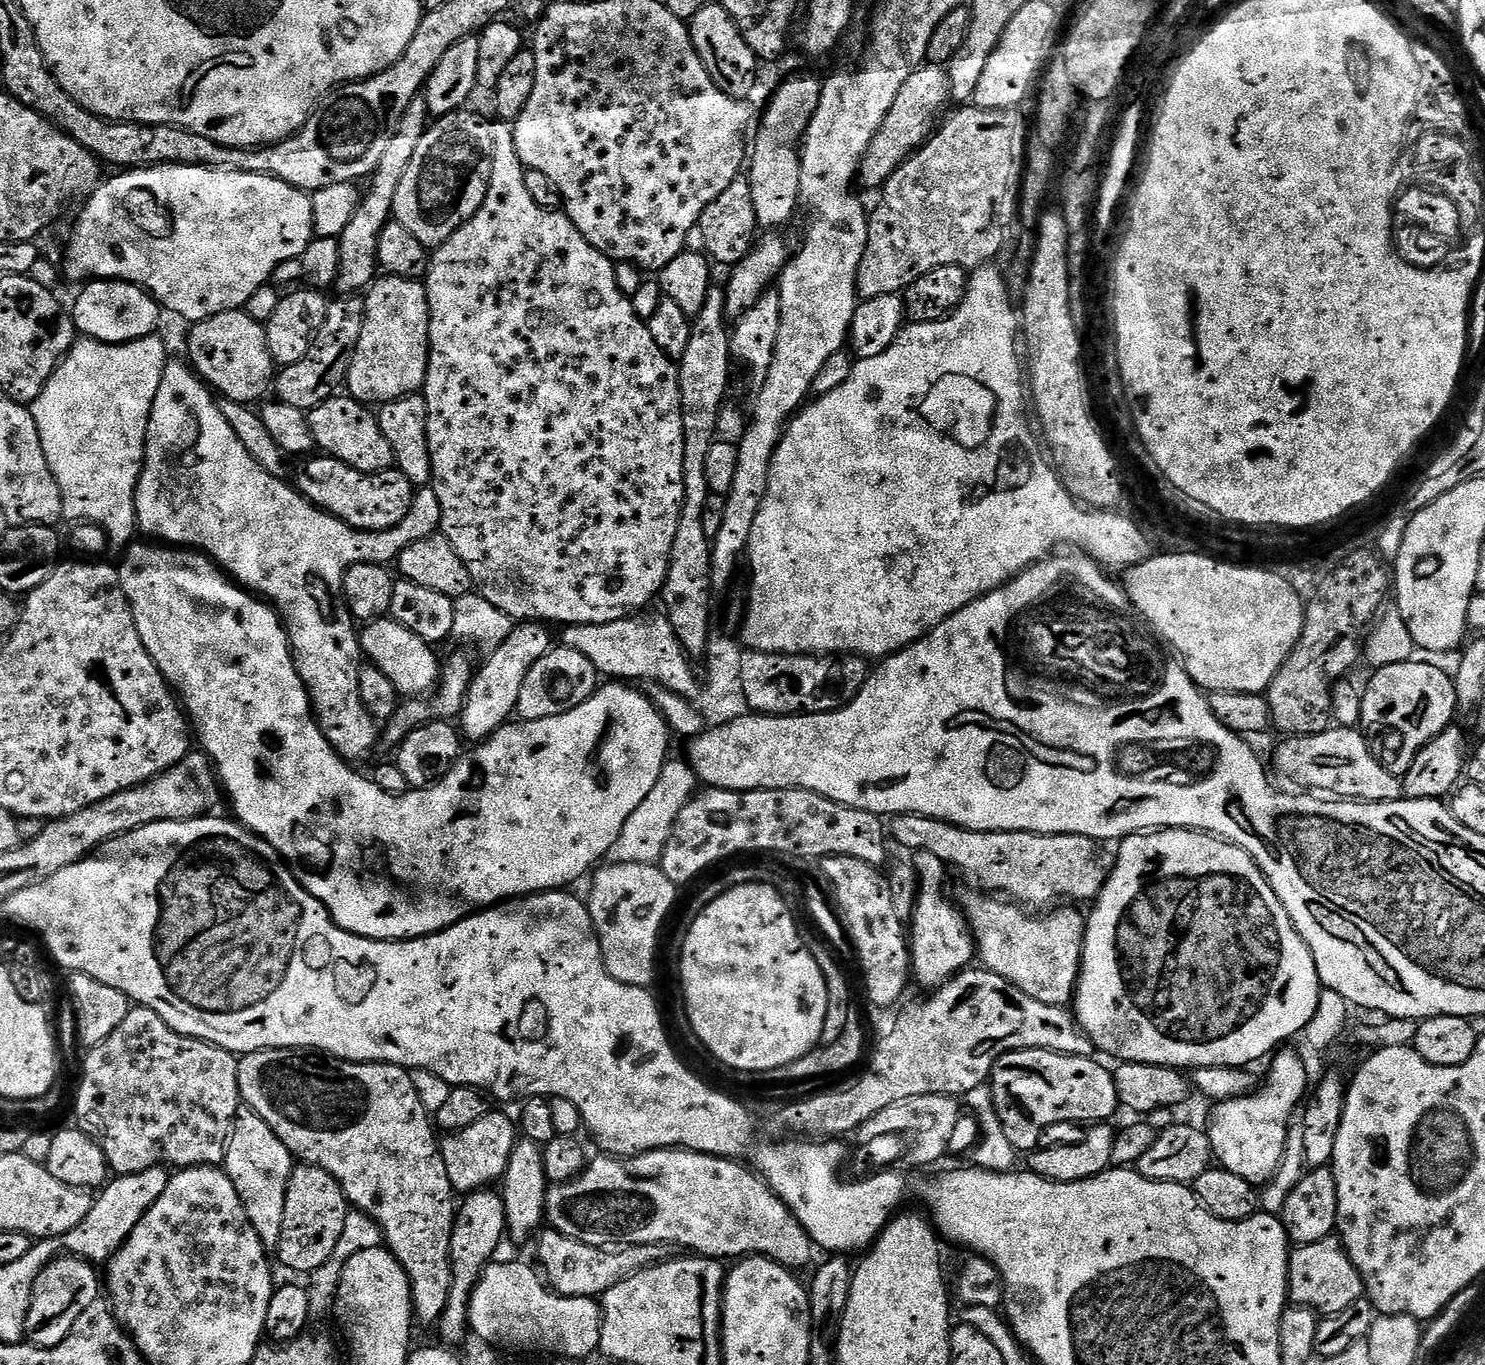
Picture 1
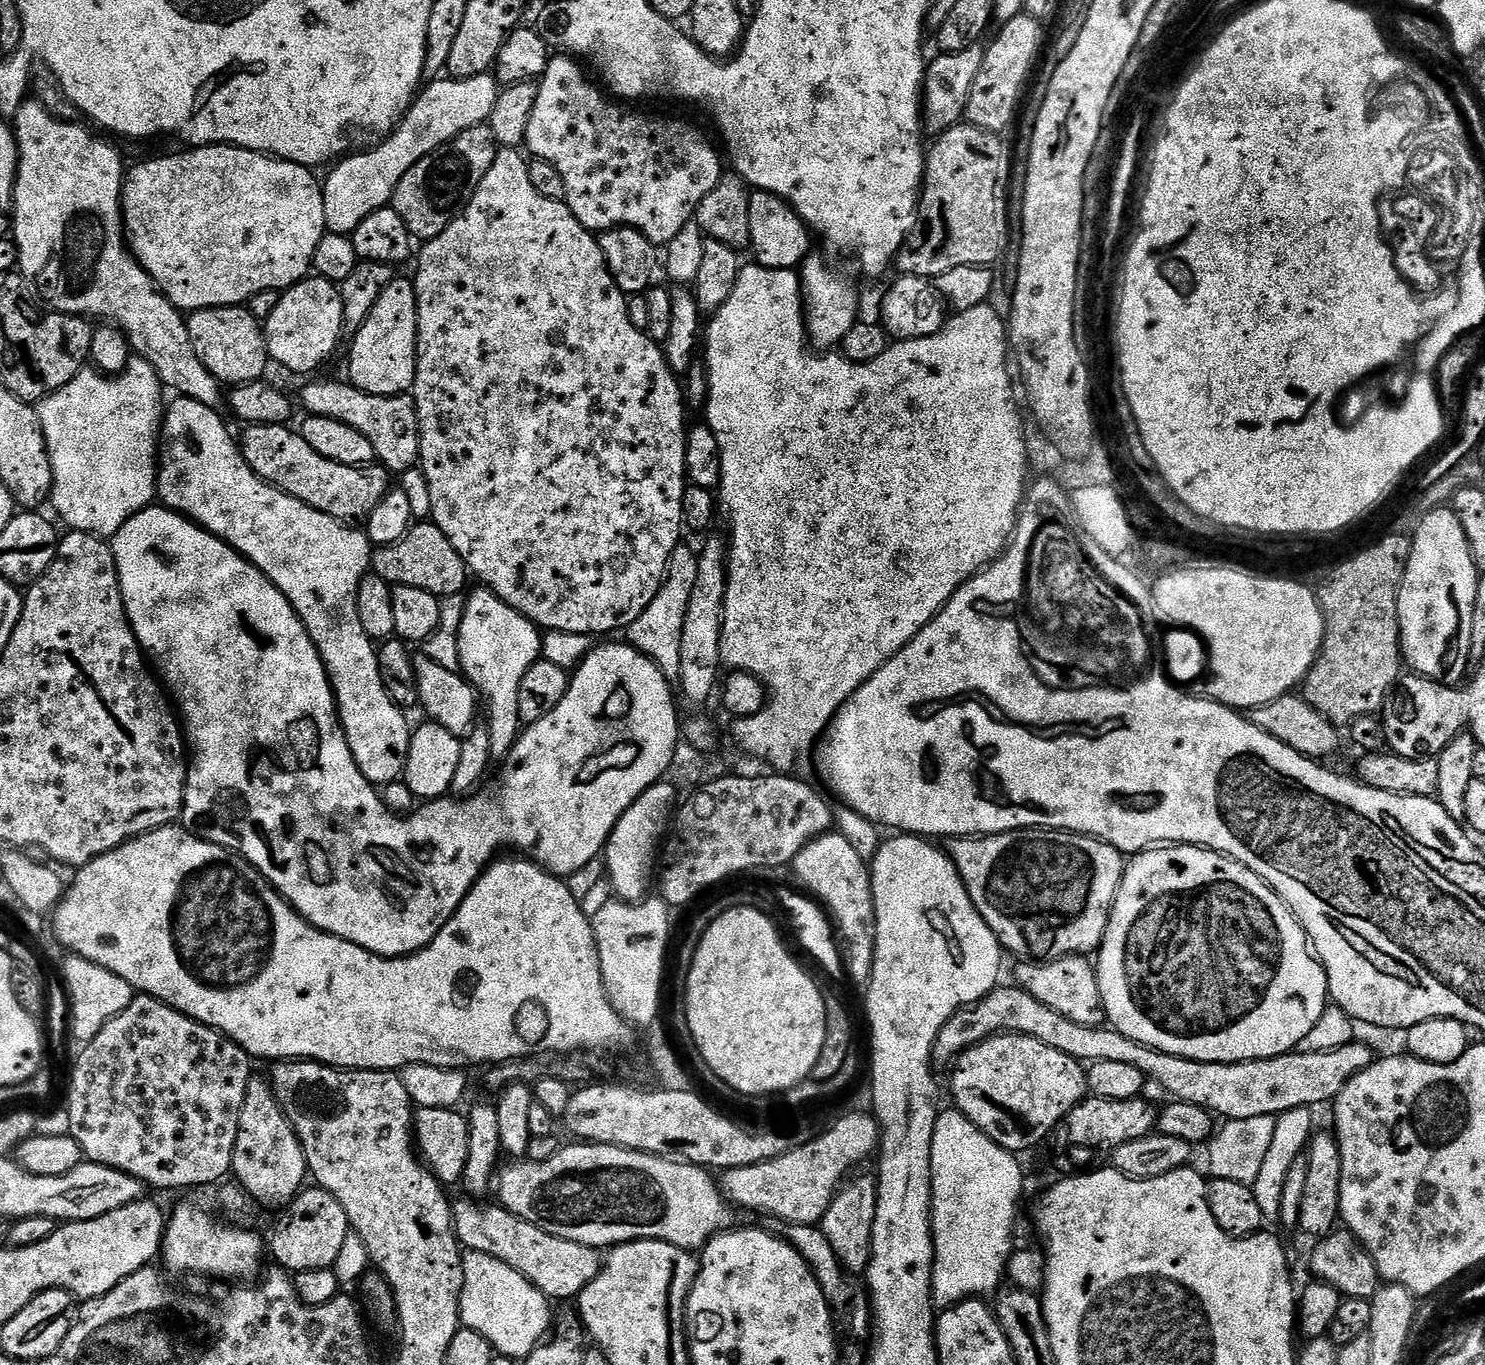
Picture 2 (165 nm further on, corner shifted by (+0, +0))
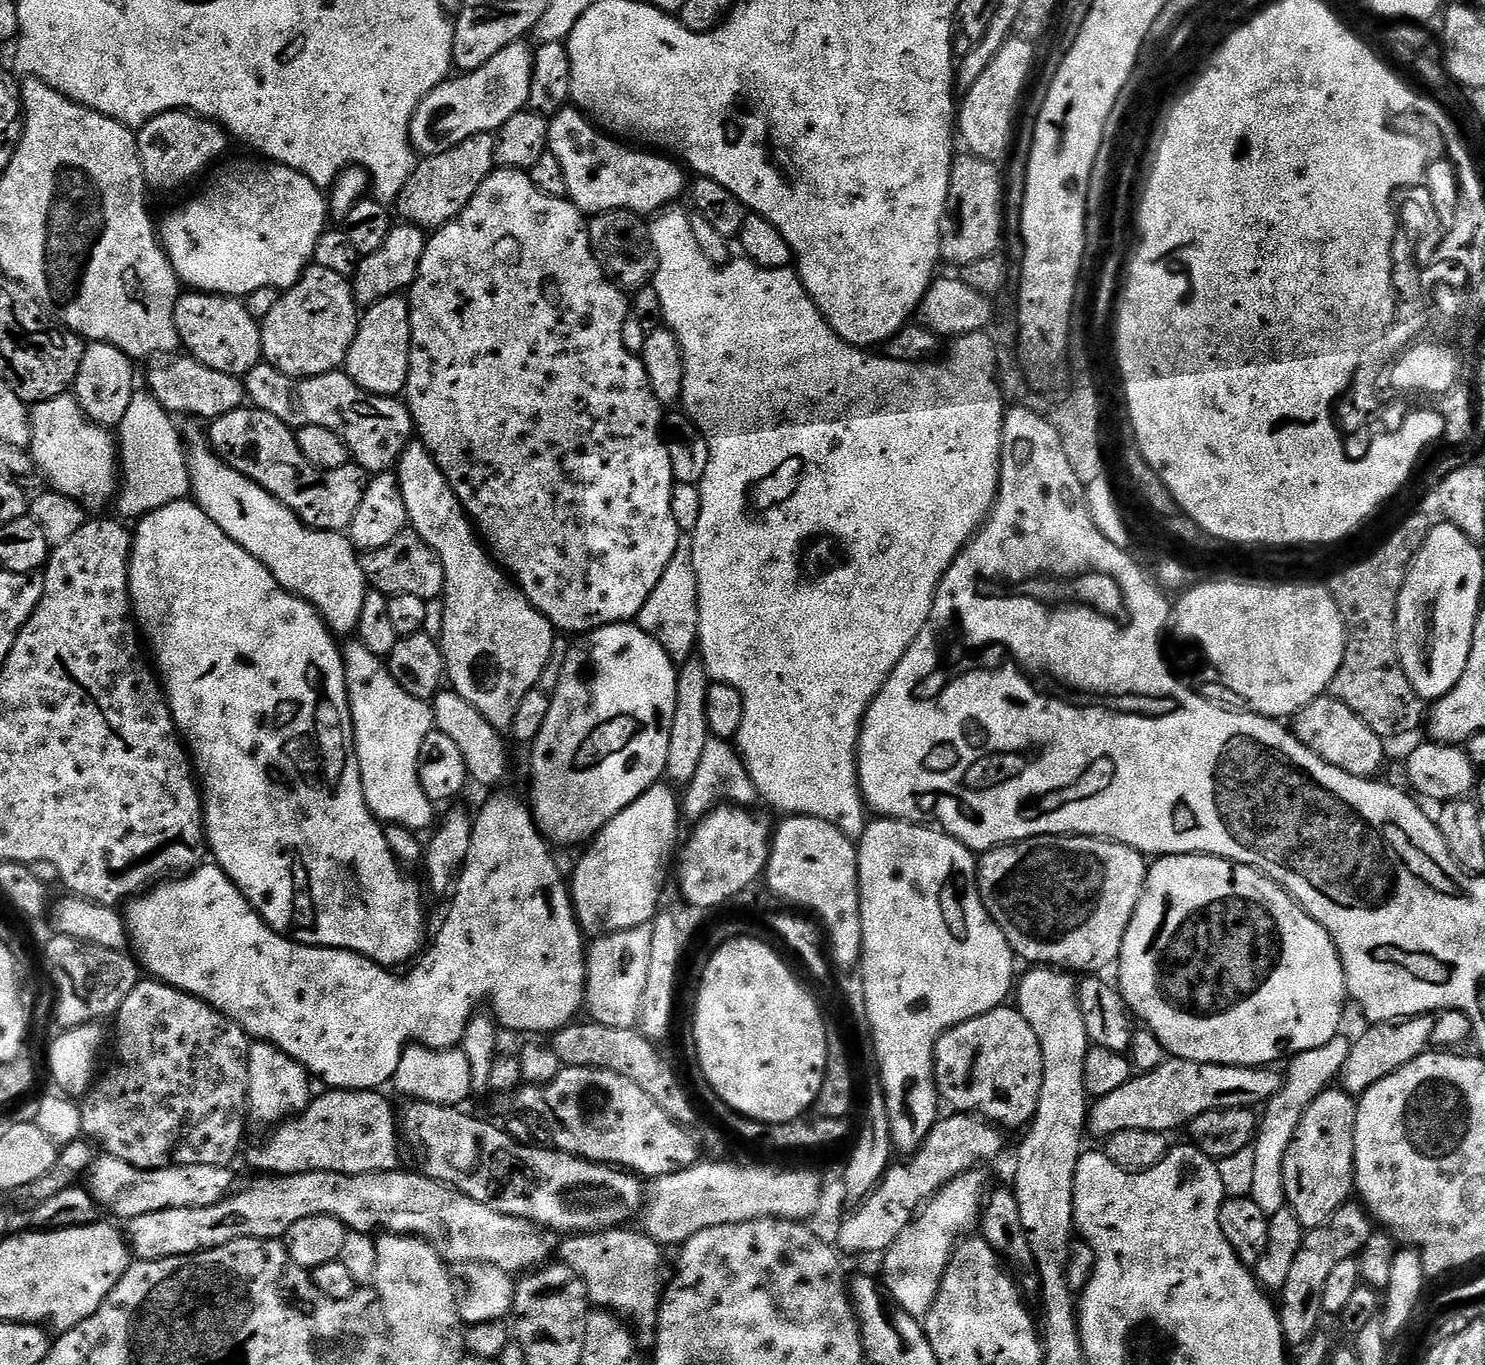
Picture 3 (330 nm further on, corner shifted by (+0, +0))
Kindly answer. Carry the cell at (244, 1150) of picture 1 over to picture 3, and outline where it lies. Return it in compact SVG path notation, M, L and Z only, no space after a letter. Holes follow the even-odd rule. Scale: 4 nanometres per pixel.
M256 1042L248 1050L248 1119L253 1125L275 1126L305 1112L314 1099L308 1069L290 1054L267 1042Z

